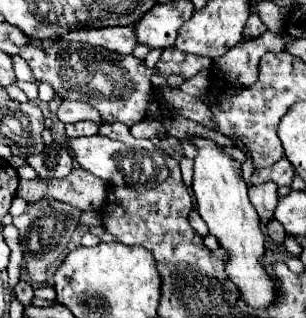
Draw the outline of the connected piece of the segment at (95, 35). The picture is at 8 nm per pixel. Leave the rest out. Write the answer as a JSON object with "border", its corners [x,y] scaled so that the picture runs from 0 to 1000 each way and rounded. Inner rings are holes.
{"border":[[[379,82],[379,88],[275,88],[248,101],[222,101],[196,113],[203,126],[222,132],[261,132],[288,145],[320,145],[346,151],[379,170],[431,170],[444,145],[444,113],[438,94],[418,82]]]}

